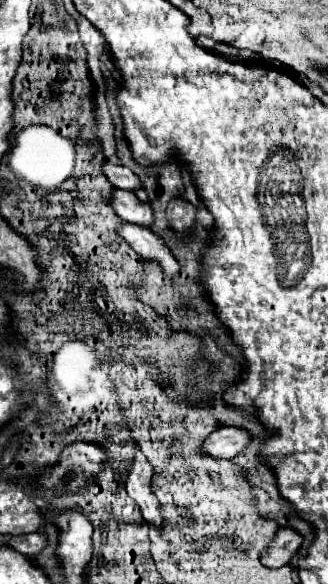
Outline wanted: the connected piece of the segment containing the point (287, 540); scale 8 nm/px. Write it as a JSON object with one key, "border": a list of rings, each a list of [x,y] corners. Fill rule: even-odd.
{"border":[[[284,528],[284,532],[278,532],[276,540],[272,542],[268,554],[262,558],[262,562],[270,568],[276,568],[276,556],[278,556],[278,566],[282,566],[282,558],[284,558],[284,564],[290,562],[290,558],[300,550],[304,538],[300,532],[296,532],[294,528]]]}

